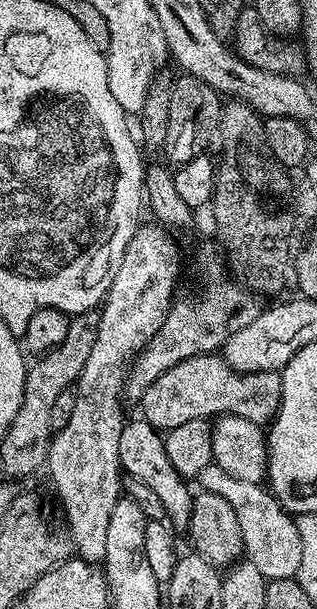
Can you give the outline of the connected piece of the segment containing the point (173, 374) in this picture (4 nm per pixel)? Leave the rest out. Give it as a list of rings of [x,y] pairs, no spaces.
[[[200,354],[163,372],[163,376],[159,376],[159,380],[147,388],[139,409],[146,422],[150,422],[156,430],[167,432],[171,428],[179,428],[179,424],[187,424],[187,420],[213,420],[222,414],[234,414],[264,427],[273,421],[280,403],[281,376],[278,371],[241,374],[233,370],[224,357]]]

